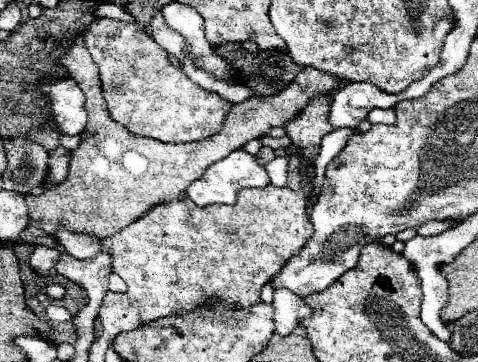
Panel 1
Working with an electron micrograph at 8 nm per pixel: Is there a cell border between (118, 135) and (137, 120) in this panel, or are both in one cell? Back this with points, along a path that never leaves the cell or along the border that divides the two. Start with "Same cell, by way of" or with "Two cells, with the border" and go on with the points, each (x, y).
Two cells, with the border (92, 55), (94, 62), (99, 67), (104, 100), (107, 104), (109, 115), (133, 135), (165, 143), (188, 143), (208, 139), (216, 134)

